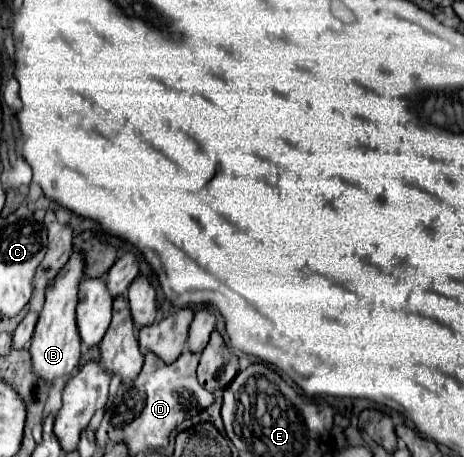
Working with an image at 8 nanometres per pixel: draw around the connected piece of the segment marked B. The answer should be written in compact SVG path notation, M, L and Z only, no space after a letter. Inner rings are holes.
M74 251L60 269L60 273L54 277L54 281L46 287L46 303L42 307L40 319L36 323L36 331L30 345L32 355L32 369L36 375L44 377L46 381L56 381L58 377L64 377L78 369L80 361L80 331L76 323L76 305L78 305L78 285L84 279L86 259L82 251Z

